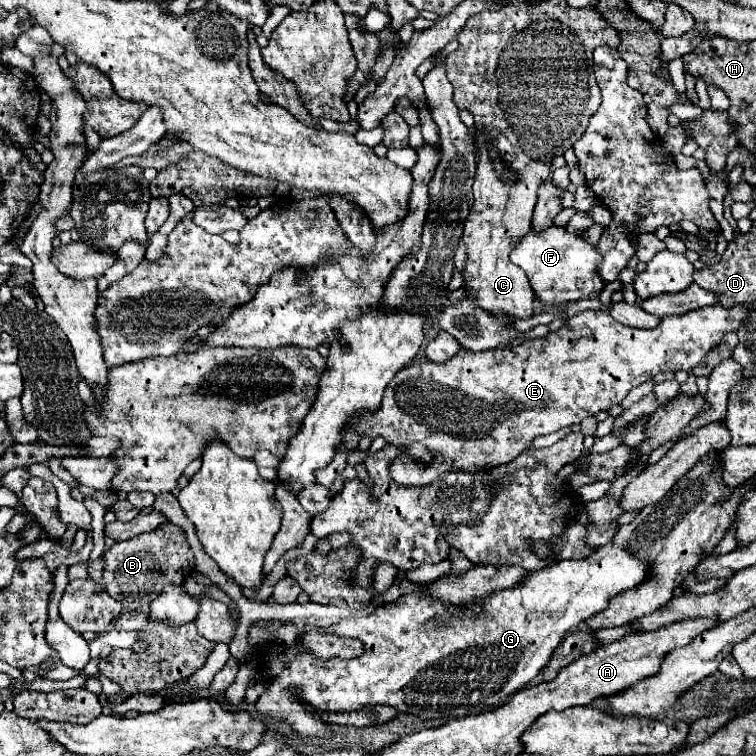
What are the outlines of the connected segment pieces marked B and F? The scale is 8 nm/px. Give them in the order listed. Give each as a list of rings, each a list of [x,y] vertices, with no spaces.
[[[165,523],[163,527],[157,527],[157,531],[137,535],[129,541],[115,543],[105,553],[105,561],[107,565],[103,581],[109,595],[129,609],[147,607],[159,595],[159,589],[163,585],[183,583],[185,577],[195,569],[195,557],[189,549],[187,535],[179,525],[173,523]]]
[[[551,225],[547,231],[541,233],[529,231],[521,239],[521,243],[511,251],[511,261],[525,271],[535,291],[535,297],[539,297],[539,301],[549,307],[557,307],[569,301],[599,297],[601,289],[605,287],[599,275],[595,275],[599,259],[601,255],[595,245],[587,243],[581,235],[567,233],[565,227],[555,227],[555,225]]]

